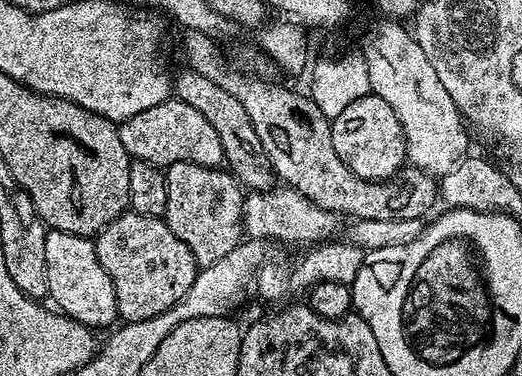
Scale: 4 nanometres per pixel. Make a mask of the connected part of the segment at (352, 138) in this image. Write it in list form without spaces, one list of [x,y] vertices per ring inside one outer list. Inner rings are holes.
[[[371,93],[360,97],[360,101],[352,101],[352,105],[343,109],[335,119],[329,120],[328,133],[332,137],[336,157],[340,157],[340,161],[344,161],[356,177],[370,183],[393,179],[407,162],[406,138],[400,117],[396,117],[392,105],[388,105],[388,101],[379,95]]]

